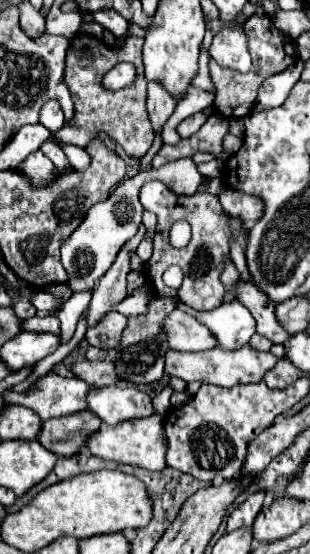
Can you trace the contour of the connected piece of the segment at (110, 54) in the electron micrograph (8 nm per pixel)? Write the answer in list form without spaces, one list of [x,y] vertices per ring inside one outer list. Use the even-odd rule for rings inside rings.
[[[88,34],[74,36],[66,52],[66,72],[64,80],[70,88],[74,100],[74,124],[66,124],[56,140],[62,144],[74,144],[86,148],[100,132],[106,132],[128,156],[144,158],[152,146],[154,134],[150,132],[150,122],[146,116],[146,78],[142,76],[142,44],[144,38],[130,36],[120,48],[104,48],[104,44]],[[118,62],[130,62],[136,68],[136,80],[128,88],[108,90],[102,86],[102,78]]]

